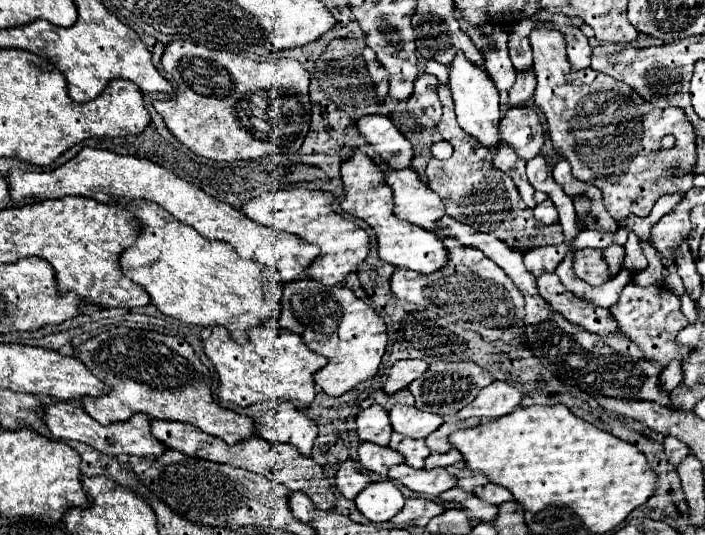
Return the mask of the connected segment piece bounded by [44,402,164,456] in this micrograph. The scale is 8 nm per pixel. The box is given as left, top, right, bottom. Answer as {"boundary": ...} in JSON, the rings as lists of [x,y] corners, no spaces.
{"boundary":[[[56,402],[44,408],[44,424],[48,426],[50,434],[54,438],[62,438],[62,440],[78,440],[84,442],[108,456],[122,456],[122,454],[134,454],[134,456],[158,456],[164,452],[164,446],[154,440],[154,436],[150,434],[150,422],[146,414],[134,414],[130,420],[126,422],[112,422],[108,426],[98,424],[94,418],[90,418],[84,410],[70,406],[66,402]]]}

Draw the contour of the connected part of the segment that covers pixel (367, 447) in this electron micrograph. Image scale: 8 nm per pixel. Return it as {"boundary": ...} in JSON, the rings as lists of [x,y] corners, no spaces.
{"boundary":[[[360,442],[358,446],[358,462],[362,464],[362,468],[380,474],[382,478],[386,478],[388,468],[394,464],[402,464],[404,456],[392,448],[382,448],[370,442]]]}

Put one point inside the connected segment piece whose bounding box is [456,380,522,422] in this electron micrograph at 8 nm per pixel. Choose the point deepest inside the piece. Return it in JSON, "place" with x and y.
{"place":[498,399]}

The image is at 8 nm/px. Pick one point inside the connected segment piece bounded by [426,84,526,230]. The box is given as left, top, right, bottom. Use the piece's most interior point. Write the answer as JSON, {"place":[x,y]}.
{"place":[460,191]}

